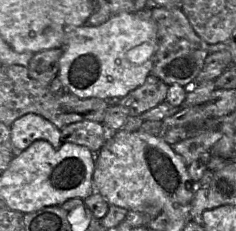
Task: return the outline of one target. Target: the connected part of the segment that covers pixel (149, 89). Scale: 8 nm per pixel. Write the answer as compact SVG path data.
M150 74L144 84L122 98L111 98L109 106L118 106L127 117L139 117L144 112L166 101L168 85Z

